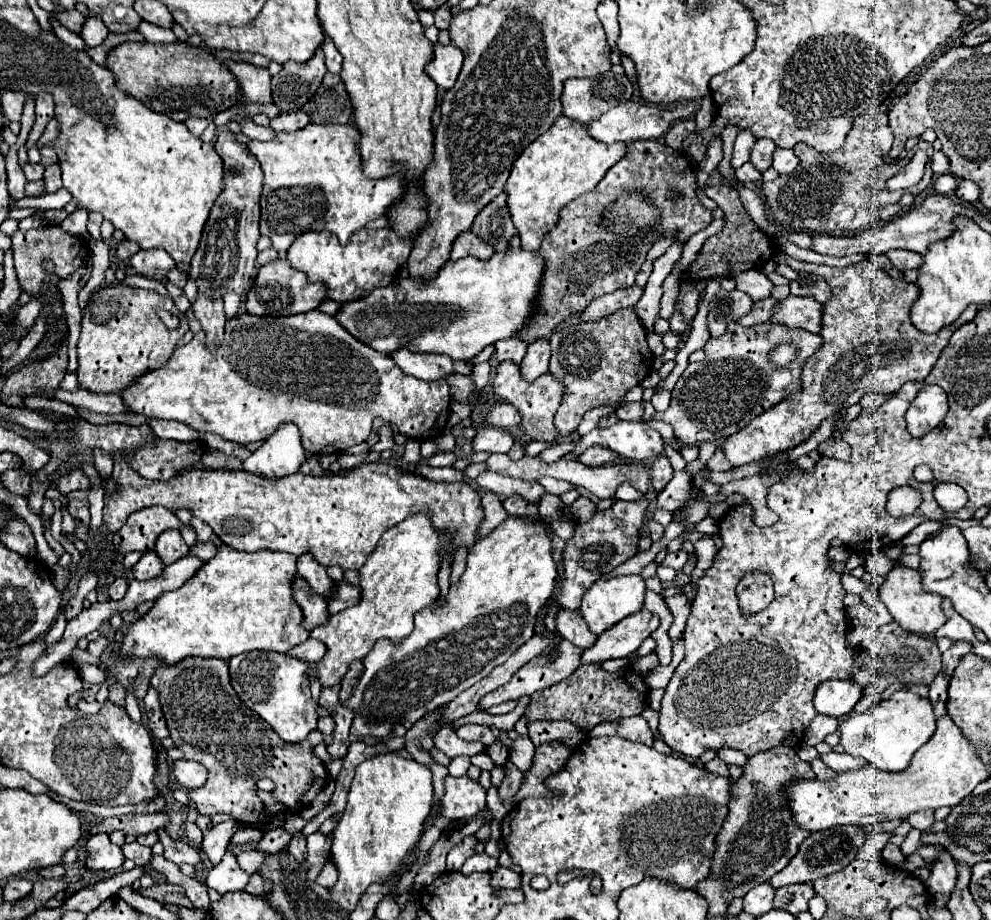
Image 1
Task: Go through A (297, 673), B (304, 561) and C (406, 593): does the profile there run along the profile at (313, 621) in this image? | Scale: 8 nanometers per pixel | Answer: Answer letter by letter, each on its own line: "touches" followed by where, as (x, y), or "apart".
A: apart
B: touches (313, 588)
C: touches (323, 624)

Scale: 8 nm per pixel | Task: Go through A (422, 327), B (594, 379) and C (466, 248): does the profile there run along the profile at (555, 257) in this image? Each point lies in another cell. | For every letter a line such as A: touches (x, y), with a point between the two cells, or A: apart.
A: touches (537, 294)
B: touches (555, 328)
C: apart

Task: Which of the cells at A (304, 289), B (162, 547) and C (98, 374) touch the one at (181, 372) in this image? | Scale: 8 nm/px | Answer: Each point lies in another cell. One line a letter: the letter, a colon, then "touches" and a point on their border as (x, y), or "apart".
A: touches (279, 316)
B: apart
C: touches (149, 370)

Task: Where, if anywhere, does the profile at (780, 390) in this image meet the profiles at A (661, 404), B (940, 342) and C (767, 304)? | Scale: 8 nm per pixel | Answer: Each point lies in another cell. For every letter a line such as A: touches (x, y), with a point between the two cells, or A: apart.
A: touches (668, 405)
B: touches (783, 398)
C: touches (752, 325)

